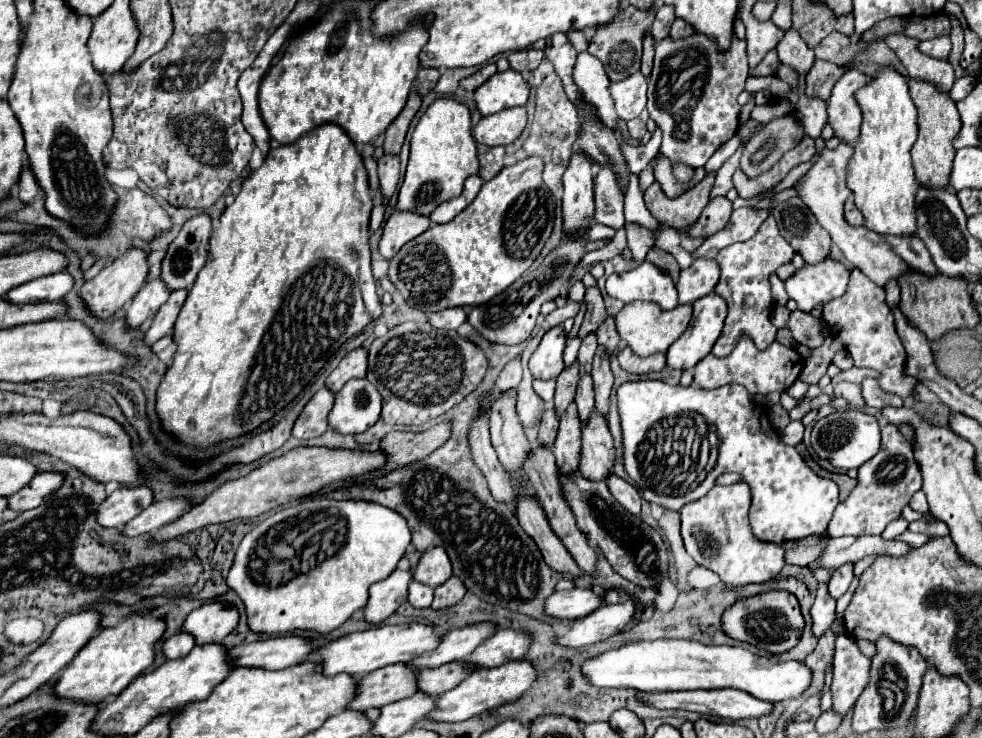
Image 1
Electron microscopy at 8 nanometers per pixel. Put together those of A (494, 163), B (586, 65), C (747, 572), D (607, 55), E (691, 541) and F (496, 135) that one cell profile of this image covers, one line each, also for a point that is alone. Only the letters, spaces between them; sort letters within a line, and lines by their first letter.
A
B
C E
D
F

